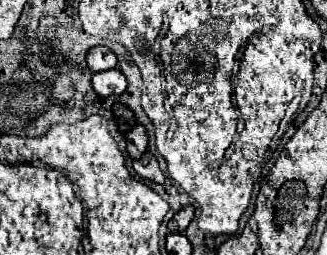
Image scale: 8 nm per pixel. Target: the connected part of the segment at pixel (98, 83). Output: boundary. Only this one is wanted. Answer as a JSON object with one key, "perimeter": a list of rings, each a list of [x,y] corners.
{"perimeter":[[[105,70],[101,74],[93,74],[91,78],[91,86],[97,94],[101,96],[109,96],[109,94],[121,94],[127,84],[125,84],[125,76],[119,70]]]}

